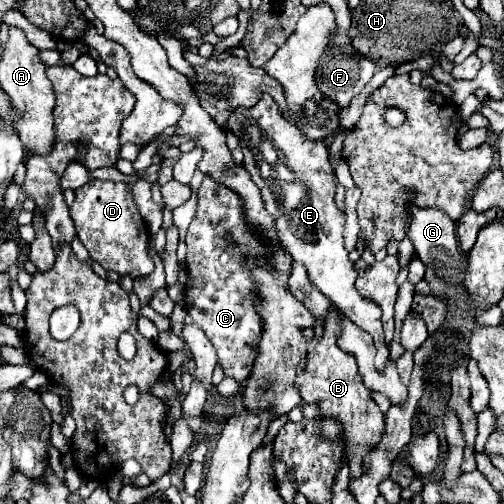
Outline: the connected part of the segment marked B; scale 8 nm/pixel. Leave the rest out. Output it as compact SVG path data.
M332 310L332 312L328 312L328 320L324 324L324 336L320 340L312 340L312 344L308 346L304 372L300 372L300 376L296 376L296 388L300 388L300 396L306 404L318 404L320 418L340 420L340 426L342 426L340 440L344 438L344 450L348 456L350 476L352 476L352 480L356 480L364 474L364 456L370 452L370 448L376 448L376 444L380 442L380 436L384 432L384 414L378 410L378 406L370 398L368 388L362 384L362 376L358 372L358 364L354 360L354 356L348 356L346 352L342 352L336 346L338 334L340 334L340 320L338 320L338 312Z

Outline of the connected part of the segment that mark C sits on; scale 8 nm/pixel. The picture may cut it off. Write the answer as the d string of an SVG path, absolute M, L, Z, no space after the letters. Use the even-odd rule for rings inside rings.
M206 176L196 198L196 214L186 234L186 270L190 276L188 284L184 286L186 310L194 324L200 326L214 344L224 376L244 382L250 376L262 334L262 320L254 308L256 284L244 266L244 258L264 256L270 248L254 232L248 232L242 214L242 202L236 192L216 184ZM226 236L234 238L234 246L224 240Z

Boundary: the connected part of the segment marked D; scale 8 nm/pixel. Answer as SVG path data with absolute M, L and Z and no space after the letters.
M90 180L74 192L76 200L70 208L70 218L74 220L78 238L86 246L90 258L118 276L128 274L132 278L140 278L152 274L154 262L148 254L148 226L134 204L128 184Z

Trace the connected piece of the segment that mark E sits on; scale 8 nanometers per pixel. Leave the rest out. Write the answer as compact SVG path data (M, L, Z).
M260 98L260 102L250 110L246 110L246 108L234 110L228 118L228 128L240 138L240 146L242 146L242 152L244 152L244 168L248 168L252 180L262 190L266 210L276 220L280 242L290 252L292 260L306 266L312 284L318 286L320 292L340 312L344 312L344 316L348 316L358 328L362 328L364 332L368 332L374 338L374 344L376 344L376 350L378 350L376 352L376 370L384 372L386 364L390 360L390 354L388 354L388 348L386 348L386 342L384 342L384 330L382 330L382 322L380 322L382 312L380 312L380 306L376 302L360 296L354 288L358 270L350 262L348 250L344 248L344 212L334 202L336 178L334 178L334 172L332 172L330 162L328 162L326 144L322 140L304 140L304 134L294 124L290 124L288 120L282 118L282 114L280 114L280 110L278 110L278 106L272 98Z

